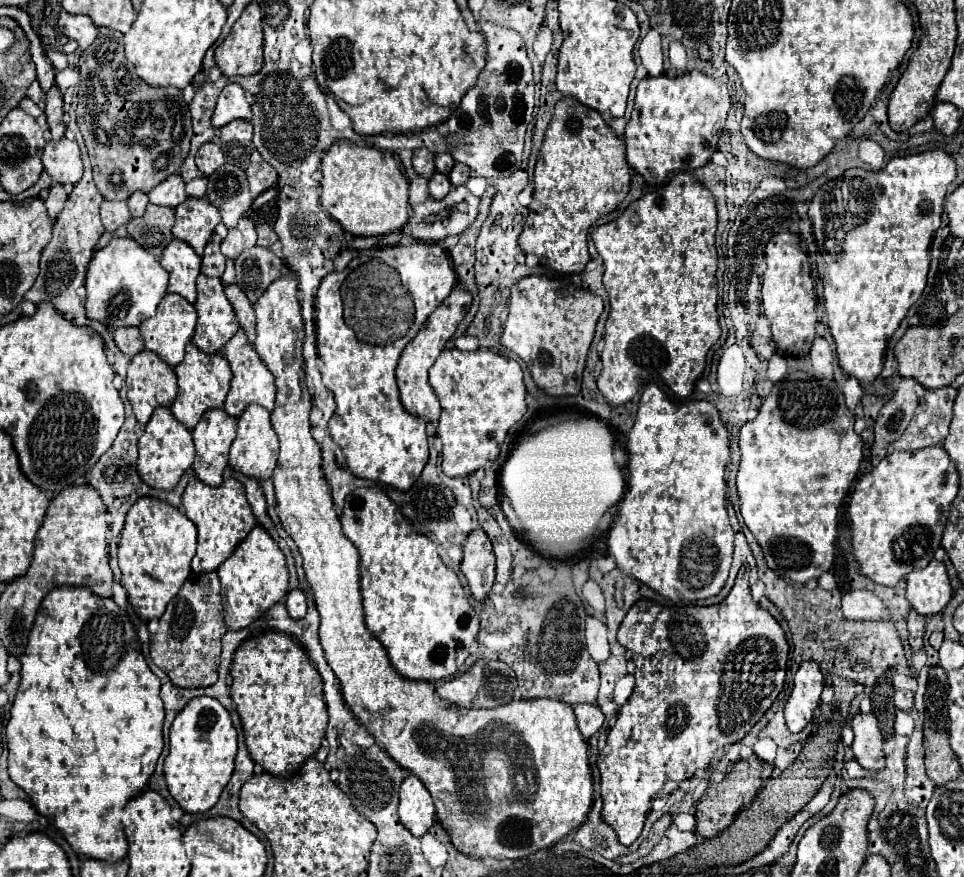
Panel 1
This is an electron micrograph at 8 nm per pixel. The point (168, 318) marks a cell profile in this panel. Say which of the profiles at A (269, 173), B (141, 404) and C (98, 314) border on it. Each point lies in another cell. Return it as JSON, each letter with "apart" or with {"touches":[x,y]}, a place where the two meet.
{"A":"apart","B":{"touches":[159,356]},"C":{"touches":[155,312]}}

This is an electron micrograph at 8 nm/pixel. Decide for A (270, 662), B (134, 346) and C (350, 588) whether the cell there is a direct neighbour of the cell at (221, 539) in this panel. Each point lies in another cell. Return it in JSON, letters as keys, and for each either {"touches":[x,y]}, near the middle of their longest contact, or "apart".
{"A":"apart","B":"apart","C":"apart"}

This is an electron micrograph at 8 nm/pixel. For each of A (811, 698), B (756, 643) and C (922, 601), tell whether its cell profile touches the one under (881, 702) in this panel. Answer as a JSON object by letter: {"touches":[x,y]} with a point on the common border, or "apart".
{"A":"apart","B":"apart","C":"apart"}

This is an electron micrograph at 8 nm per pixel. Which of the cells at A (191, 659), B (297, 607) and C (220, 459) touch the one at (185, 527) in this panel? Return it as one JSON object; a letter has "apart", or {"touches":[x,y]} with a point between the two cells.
{"A":{"touches":[175,594]},"B":"apart","C":"apart"}

